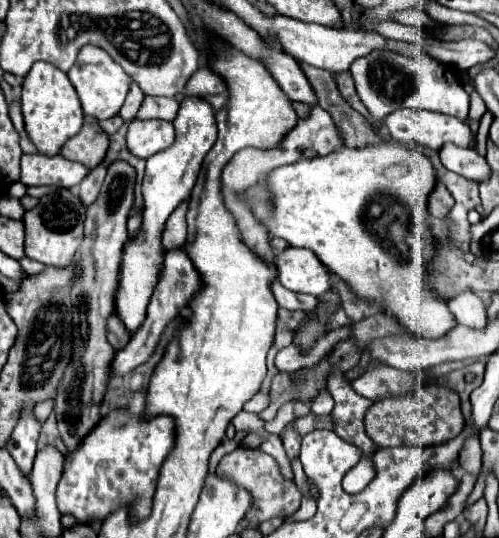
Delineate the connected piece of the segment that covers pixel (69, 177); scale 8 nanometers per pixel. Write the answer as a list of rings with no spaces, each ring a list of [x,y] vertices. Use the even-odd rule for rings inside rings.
[[[40,152],[36,154],[24,154],[20,158],[20,182],[24,182],[26,186],[64,186],[64,188],[72,188],[76,186],[86,174],[88,168],[66,160],[64,156],[56,154],[56,156],[44,156]]]

